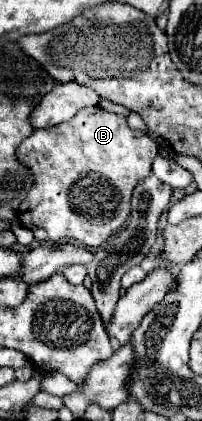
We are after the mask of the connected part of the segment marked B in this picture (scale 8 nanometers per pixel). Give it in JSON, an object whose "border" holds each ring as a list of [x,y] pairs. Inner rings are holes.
{"border":[[[86,107],[66,123],[48,129],[36,129],[20,143],[16,151],[18,159],[34,171],[34,187],[28,191],[16,217],[34,233],[36,241],[60,241],[68,237],[88,247],[100,247],[124,225],[130,213],[132,191],[140,179],[150,175],[156,153],[158,151],[152,137],[130,129],[126,117],[108,113],[102,107]]]}

